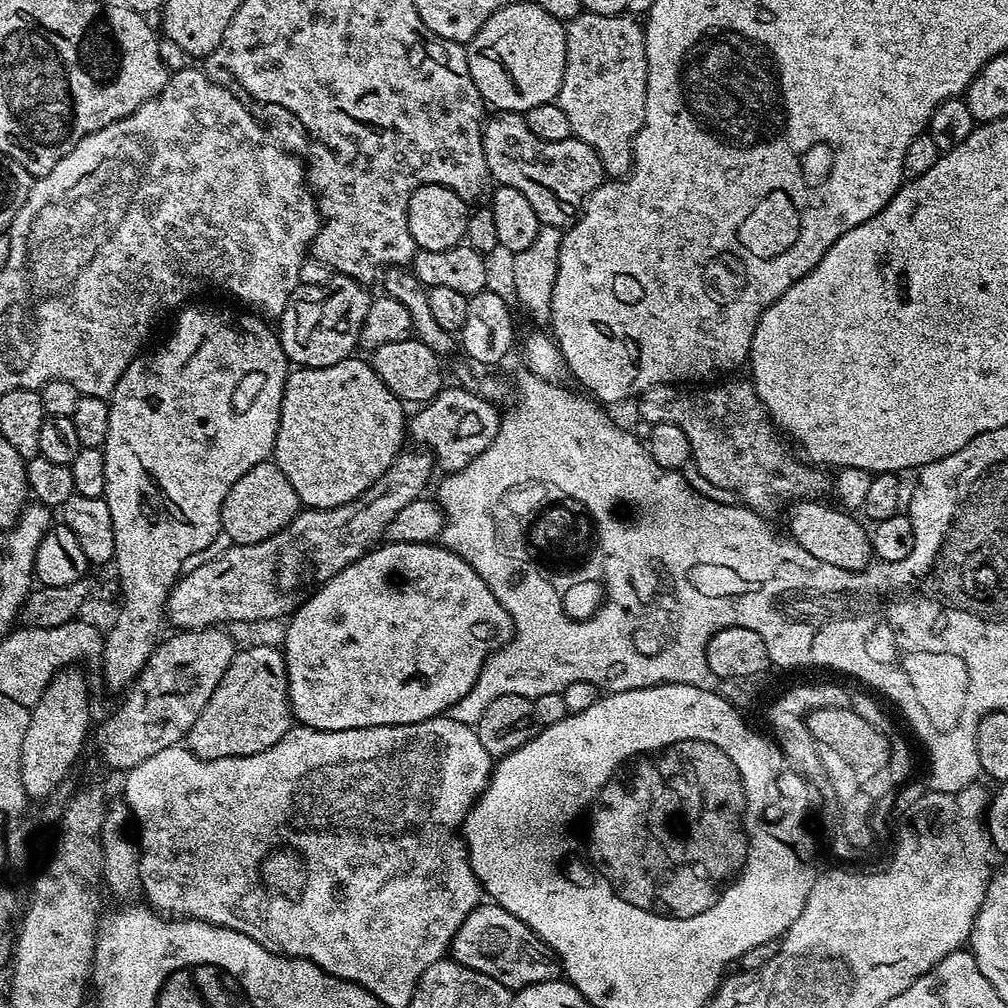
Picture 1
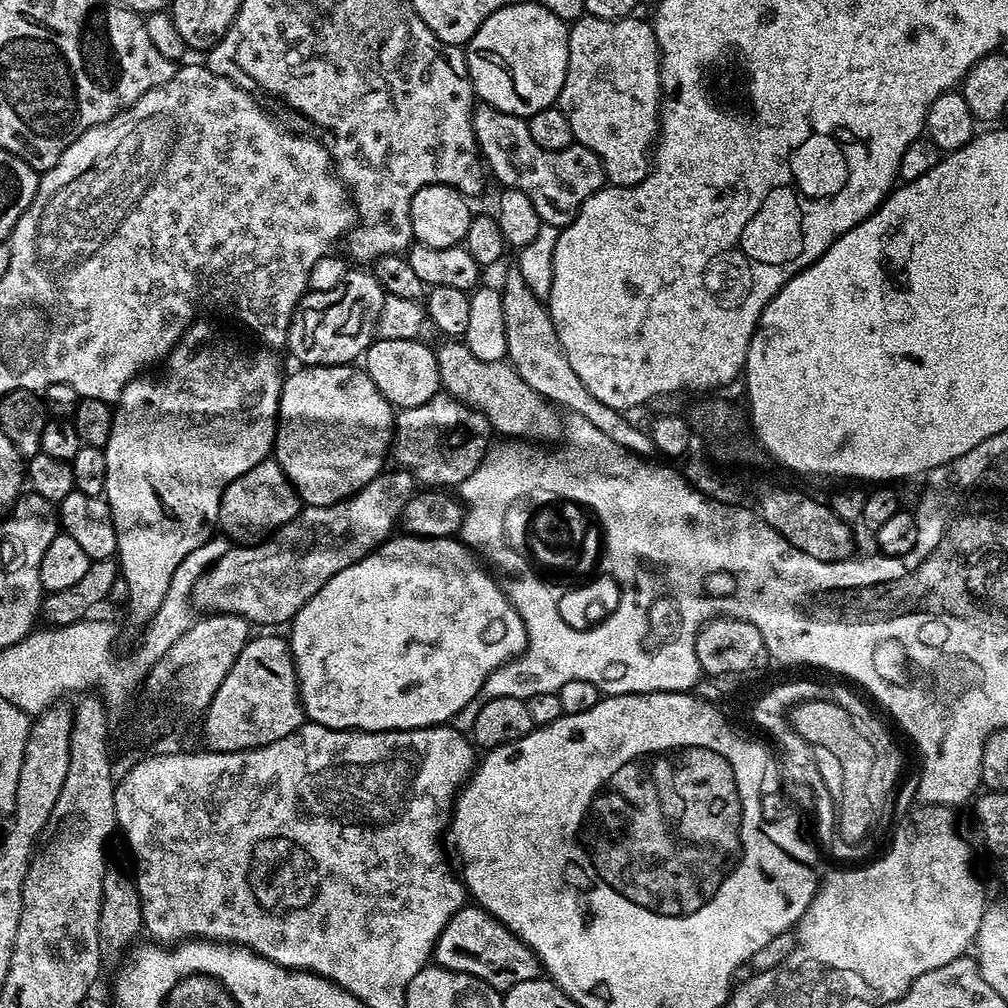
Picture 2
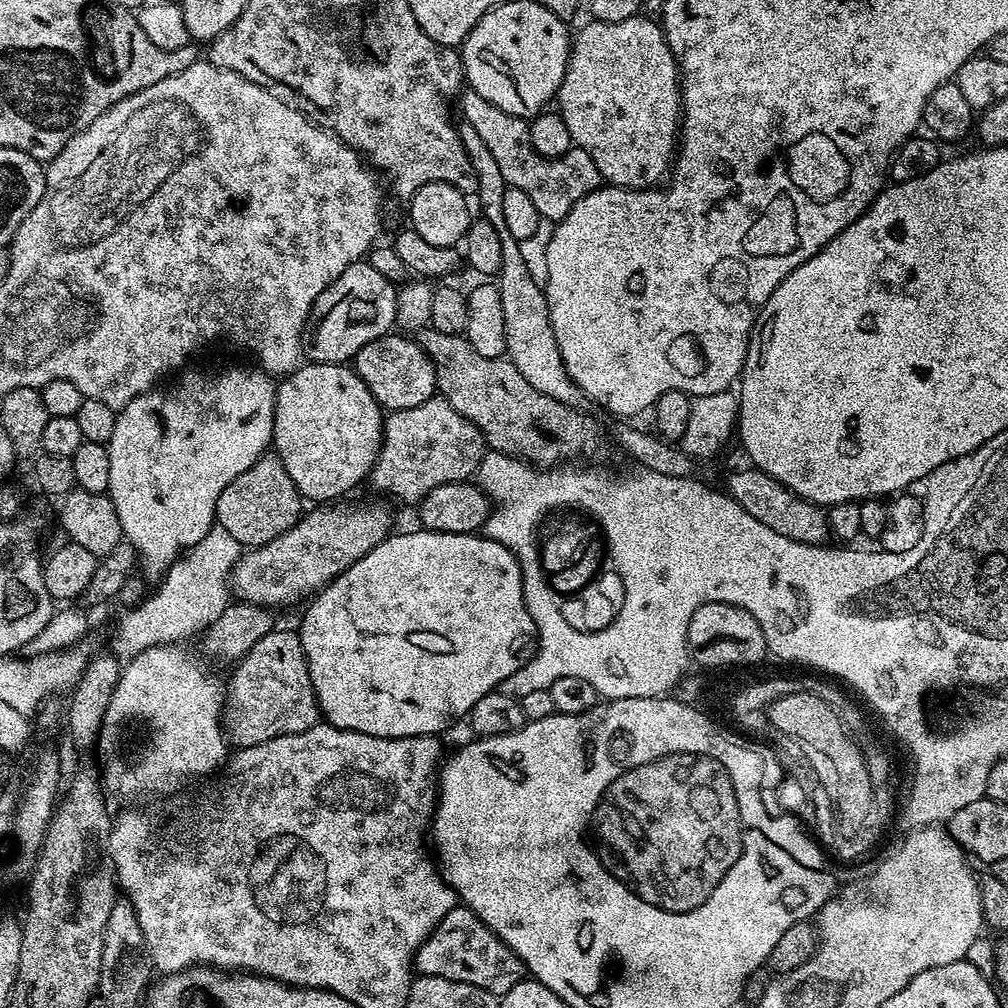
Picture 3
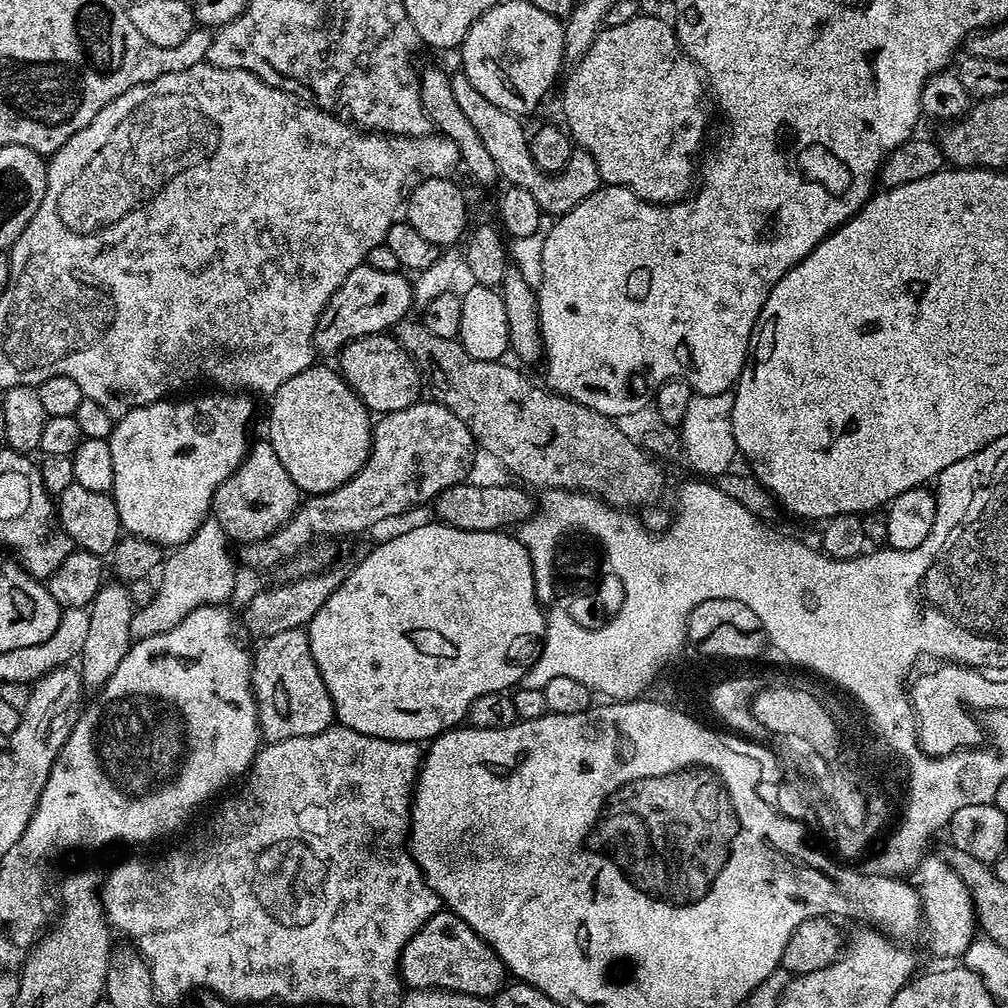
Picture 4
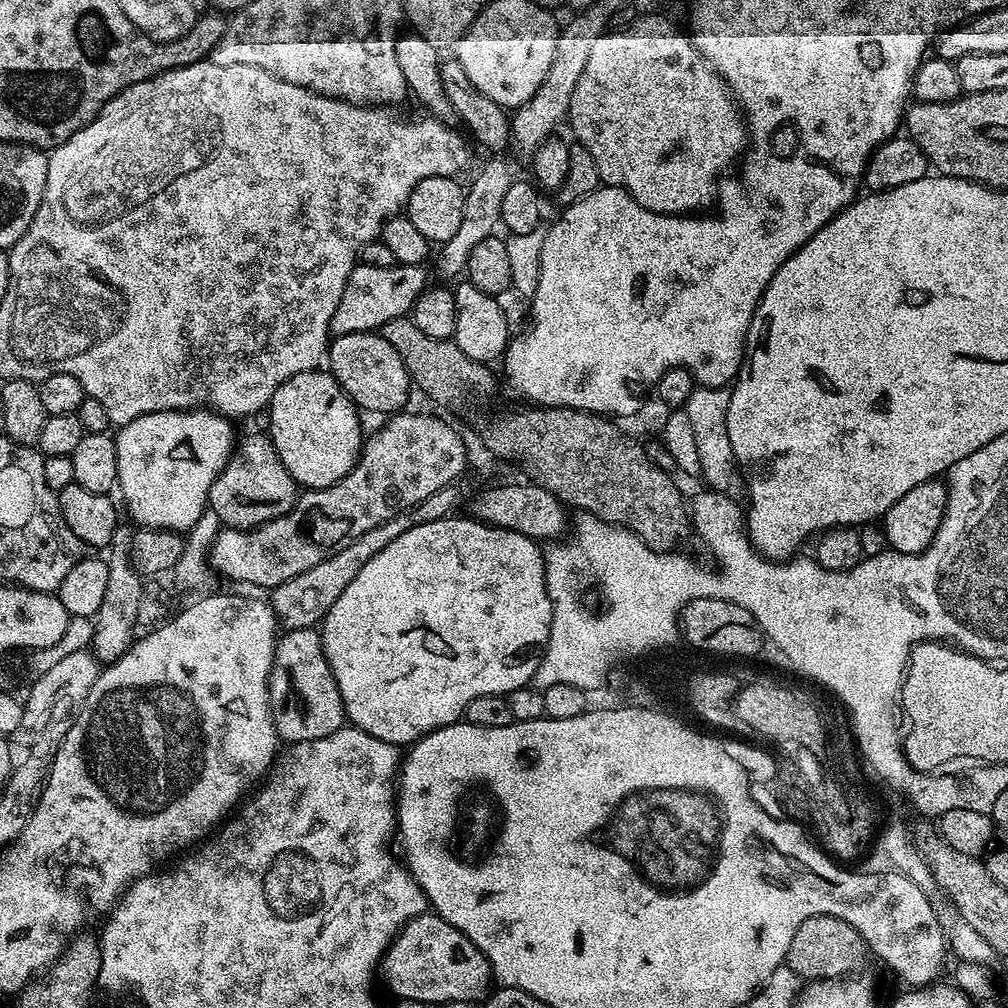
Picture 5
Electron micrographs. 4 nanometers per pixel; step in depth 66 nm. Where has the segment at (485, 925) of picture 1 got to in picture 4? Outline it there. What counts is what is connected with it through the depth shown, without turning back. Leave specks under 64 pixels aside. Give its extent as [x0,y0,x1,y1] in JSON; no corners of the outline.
[398,910,506,997]

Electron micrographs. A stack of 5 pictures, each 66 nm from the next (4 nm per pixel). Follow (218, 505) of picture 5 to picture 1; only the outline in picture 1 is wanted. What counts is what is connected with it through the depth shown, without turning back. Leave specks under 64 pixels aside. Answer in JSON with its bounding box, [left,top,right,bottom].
[220,462,302,544]

